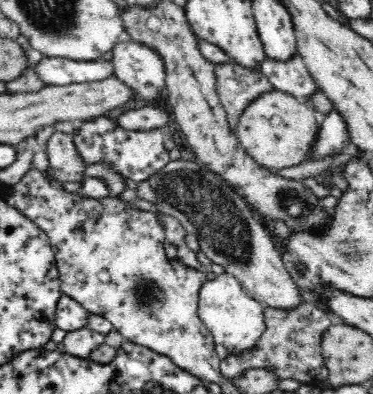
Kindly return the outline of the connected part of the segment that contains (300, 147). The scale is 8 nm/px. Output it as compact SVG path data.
M279 90L259 96L241 114L235 134L246 154L273 172L308 162L318 136L319 116L312 102L304 102Z

